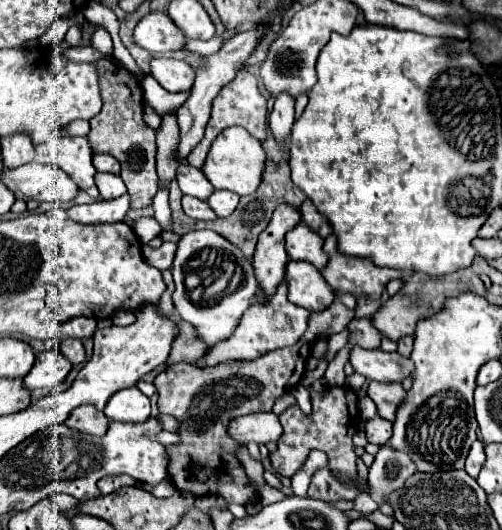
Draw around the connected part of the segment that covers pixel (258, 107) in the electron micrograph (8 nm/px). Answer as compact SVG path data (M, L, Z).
M245 70L245 72L239 72L237 78L233 82L229 82L229 86L225 86L219 96L211 102L211 118L207 122L207 128L205 128L205 136L203 140L191 150L191 154L187 156L189 164L195 166L195 168L201 168L205 164L205 158L207 158L207 152L213 144L213 140L221 134L221 130L229 128L229 126L241 126L245 128L251 136L255 136L257 140L265 140L267 138L267 100L265 96L259 92L259 86L257 86L257 78Z

